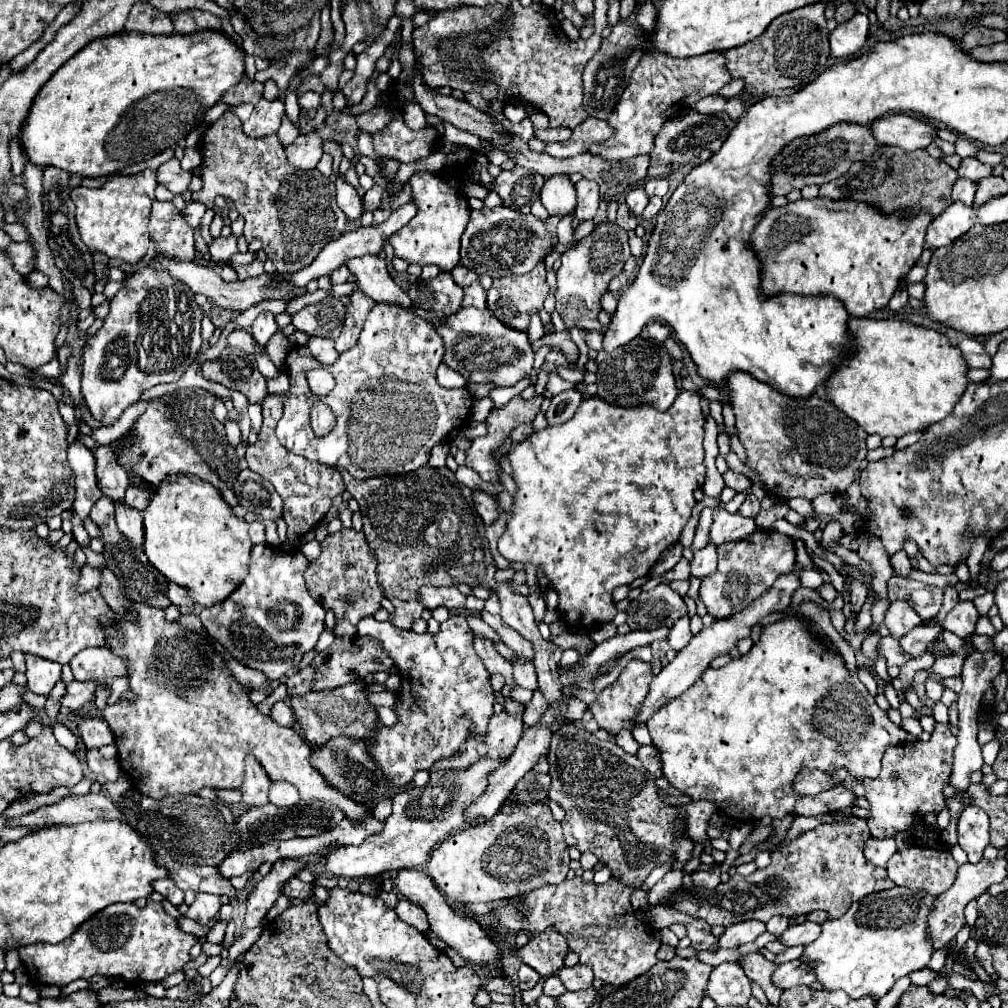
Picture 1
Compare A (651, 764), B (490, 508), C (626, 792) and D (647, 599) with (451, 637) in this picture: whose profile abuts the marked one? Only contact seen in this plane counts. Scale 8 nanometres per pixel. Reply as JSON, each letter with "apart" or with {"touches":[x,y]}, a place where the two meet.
{"A":"apart","B":"apart","C":"apart","D":"apart"}

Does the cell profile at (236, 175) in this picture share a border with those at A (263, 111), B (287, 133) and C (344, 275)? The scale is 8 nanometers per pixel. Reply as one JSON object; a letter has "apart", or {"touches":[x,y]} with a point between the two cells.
{"A":{"touches":[254,136]},"B":{"touches":[279,140]},"C":"apart"}

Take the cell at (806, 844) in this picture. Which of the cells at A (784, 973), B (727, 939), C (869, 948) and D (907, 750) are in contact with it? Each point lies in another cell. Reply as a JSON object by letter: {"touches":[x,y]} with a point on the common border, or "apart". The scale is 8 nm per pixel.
{"A":"apart","B":{"touches":[746,919]},"C":{"touches":[859,899]},"D":{"touches":[867,827]}}

